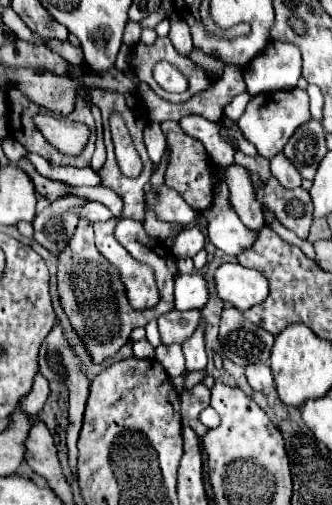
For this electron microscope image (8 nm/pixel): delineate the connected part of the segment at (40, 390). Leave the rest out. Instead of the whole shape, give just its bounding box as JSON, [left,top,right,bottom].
[21,375,51,417]

